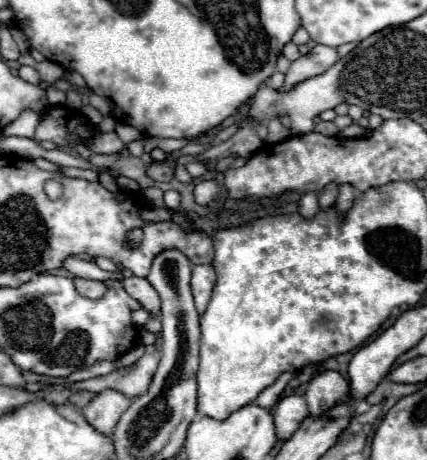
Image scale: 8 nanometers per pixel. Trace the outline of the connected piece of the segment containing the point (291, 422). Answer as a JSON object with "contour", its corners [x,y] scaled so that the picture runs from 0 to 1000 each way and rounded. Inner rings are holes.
{"contour":[[[665,861],[642,891],[642,922],[646,922],[646,952],[656,961],[679,957],[679,948],[703,930],[712,909],[721,904],[721,887],[707,861]]]}

